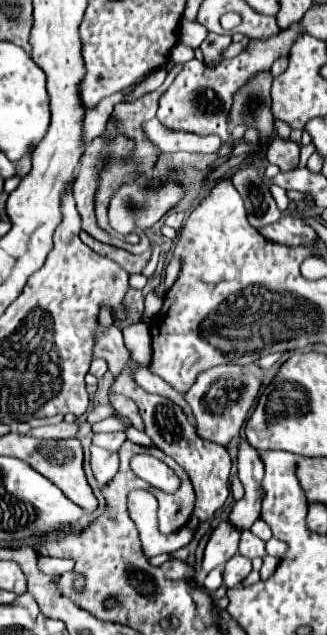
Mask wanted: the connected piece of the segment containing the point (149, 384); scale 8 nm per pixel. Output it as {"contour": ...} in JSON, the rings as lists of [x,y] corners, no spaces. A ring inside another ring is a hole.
{"contour":[[[146,368],[136,370],[136,372],[134,372],[134,380],[136,380],[136,382],[138,382],[146,392],[160,394],[160,396],[168,396],[170,400],[174,400],[176,404],[180,404],[180,406],[184,408],[184,412],[186,412],[188,420],[190,420],[190,422],[194,422],[194,420],[192,420],[192,410],[188,410],[188,404],[184,402],[184,396],[182,396],[180,392],[176,392],[176,390],[168,388],[168,384],[164,384],[164,380],[160,380],[158,376],[154,376],[154,374],[152,374],[152,372],[148,372]]]}

